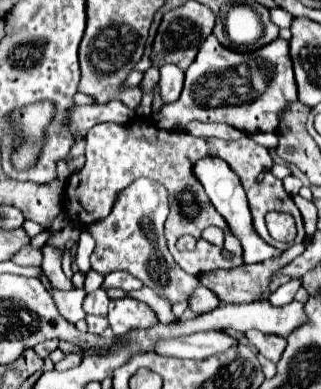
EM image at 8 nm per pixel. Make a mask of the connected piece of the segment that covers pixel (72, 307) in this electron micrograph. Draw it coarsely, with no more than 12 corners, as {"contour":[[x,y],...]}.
{"contour":[[40,278],[52,294],[56,308],[68,322],[86,318],[82,300],[84,288],[72,292],[52,290],[50,282]]}

